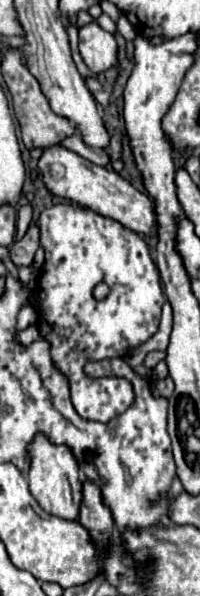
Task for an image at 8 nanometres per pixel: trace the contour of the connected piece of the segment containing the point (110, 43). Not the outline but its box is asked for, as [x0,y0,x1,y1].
[78,22,116,74]

